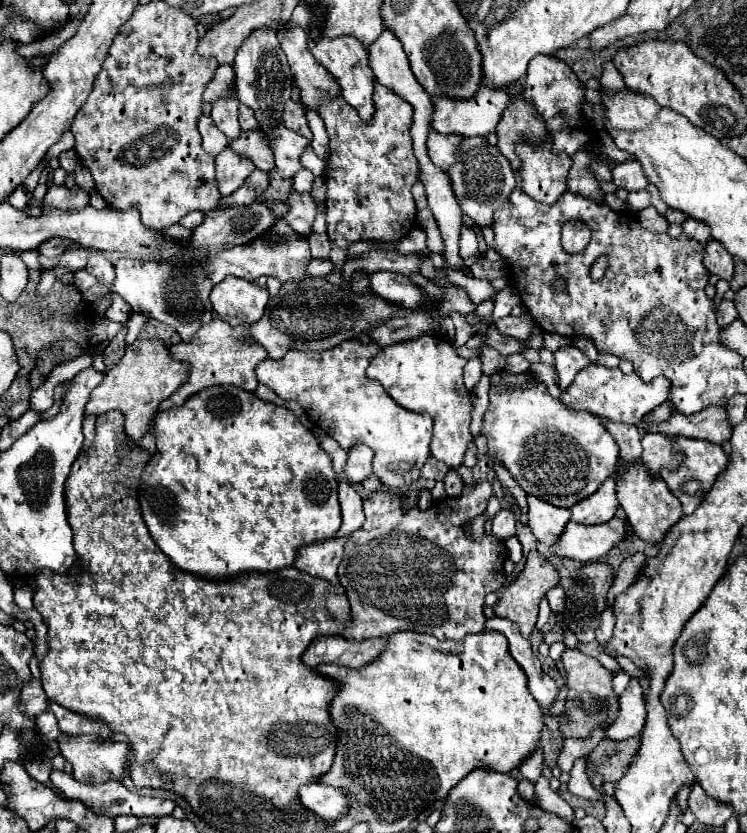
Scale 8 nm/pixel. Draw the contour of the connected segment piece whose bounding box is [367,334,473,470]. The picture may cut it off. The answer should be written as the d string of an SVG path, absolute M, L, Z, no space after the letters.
M423 334L417 340L407 340L407 342L397 342L391 346L381 348L381 352L371 360L367 368L367 376L373 380L379 380L381 386L387 390L387 394L401 406L413 412L429 414L433 418L433 440L431 440L431 456L435 460L445 462L449 468L459 468L463 464L463 456L467 452L469 442L473 440L469 424L471 424L471 412L473 412L473 402L471 402L471 392L463 384L463 368L467 360L457 354L457 350L439 334Z

